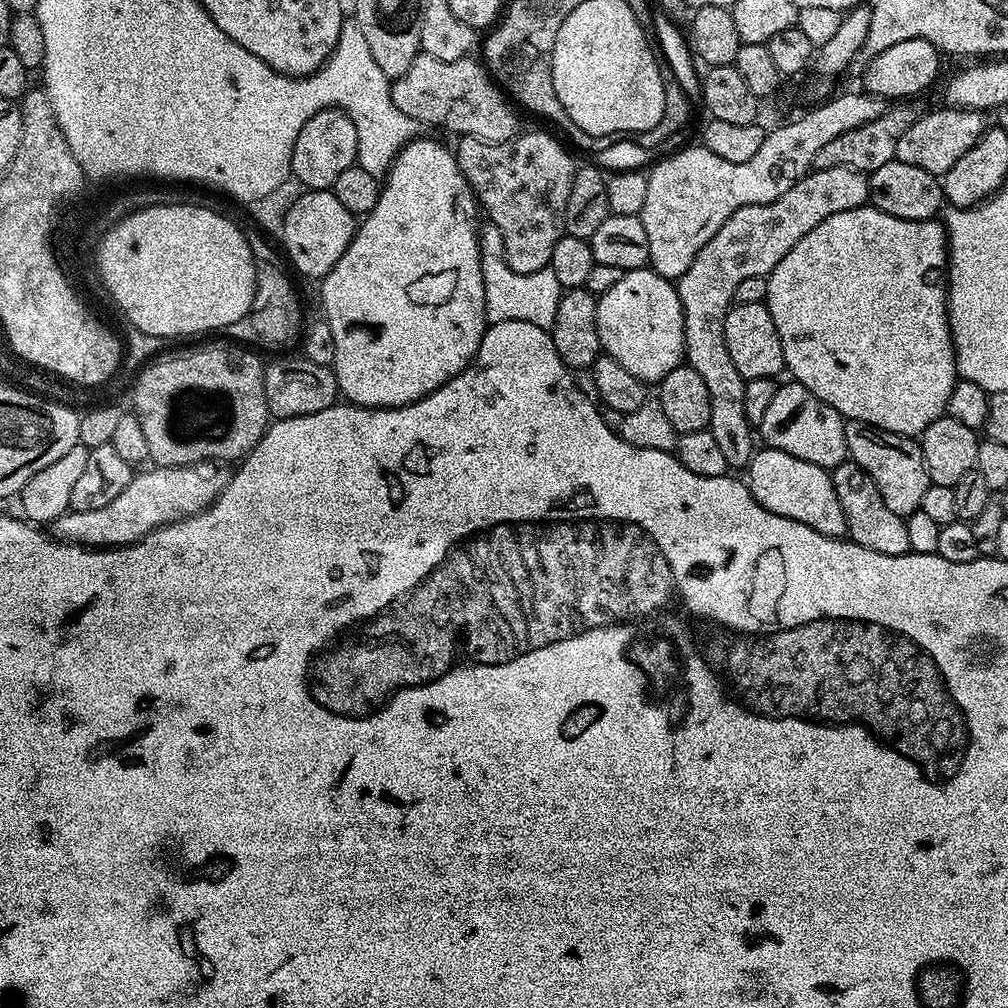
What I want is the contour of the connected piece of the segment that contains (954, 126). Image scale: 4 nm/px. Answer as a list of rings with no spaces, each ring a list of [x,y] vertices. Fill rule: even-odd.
[[[939,106],[933,112],[917,115],[916,121],[898,138],[898,150],[896,159],[902,162],[910,162],[910,166],[922,166],[922,170],[943,174],[966,154],[982,138],[986,131],[984,124],[985,113],[975,108],[949,108]]]

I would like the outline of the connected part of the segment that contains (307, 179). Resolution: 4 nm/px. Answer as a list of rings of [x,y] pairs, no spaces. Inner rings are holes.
[[[323,108],[314,118],[302,126],[298,142],[294,142],[292,155],[292,176],[308,190],[328,190],[332,183],[342,174],[342,170],[353,167],[358,157],[358,130],[354,122],[341,108]]]

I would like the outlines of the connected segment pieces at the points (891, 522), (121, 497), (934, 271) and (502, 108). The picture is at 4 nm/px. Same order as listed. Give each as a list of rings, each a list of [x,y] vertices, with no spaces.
[[[851,458],[831,469],[834,482],[834,494],[838,494],[838,502],[842,506],[842,514],[846,514],[846,536],[852,543],[866,550],[874,550],[878,554],[906,556],[910,551],[910,537],[906,534],[906,519],[894,514],[894,510],[882,502],[882,494],[878,494],[878,486],[874,486],[874,478],[862,470]]]
[[[205,462],[188,464],[184,468],[152,466],[149,472],[137,471],[130,486],[126,486],[110,506],[102,506],[102,510],[69,511],[59,516],[54,522],[55,535],[61,540],[85,546],[135,544],[147,532],[153,532],[163,524],[195,516],[213,504],[230,479],[229,473],[220,468],[223,467],[219,463]]]
[[[865,206],[863,208],[855,208],[854,210],[842,210],[842,214],[830,214],[830,218],[826,218],[826,222],[818,222],[818,226],[814,226],[814,230],[810,230],[810,234],[806,234],[806,238],[802,238],[802,242],[798,242],[798,246],[794,246],[794,250],[790,250],[790,254],[786,254],[786,258],[782,258],[782,262],[778,262],[778,266],[774,266],[774,270],[767,275],[768,299],[766,303],[770,310],[770,318],[774,318],[774,326],[778,330],[778,338],[782,342],[784,367],[789,373],[792,371],[791,379],[797,384],[806,386],[806,390],[810,390],[810,394],[814,394],[819,400],[826,402],[826,406],[834,406],[834,410],[838,410],[838,414],[844,417],[845,421],[860,420],[863,424],[881,428],[884,432],[897,432],[903,436],[919,437],[920,433],[926,430],[926,426],[930,426],[930,422],[934,422],[939,416],[945,415],[948,399],[958,379],[956,351],[952,345],[952,331],[948,325],[948,293],[945,288],[947,266],[948,233],[939,219],[907,220],[906,218],[894,218],[894,214],[886,214],[877,208]]]
[[[423,54],[416,56],[406,74],[391,81],[394,106],[398,106],[402,114],[414,121],[425,120],[426,123],[433,124],[436,128],[445,128],[448,132],[476,136],[491,144],[511,140],[518,132],[516,116],[512,113],[513,105],[494,83],[491,75],[477,64],[472,58],[441,62],[438,58]]]

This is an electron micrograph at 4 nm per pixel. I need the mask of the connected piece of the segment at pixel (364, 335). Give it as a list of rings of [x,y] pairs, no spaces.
[[[420,139],[409,140],[400,149],[400,153],[392,161],[392,167],[386,173],[374,210],[370,210],[367,216],[359,221],[356,237],[350,242],[346,254],[338,258],[334,270],[330,270],[330,274],[323,277],[319,285],[321,286],[320,296],[324,299],[322,316],[327,320],[330,330],[334,330],[334,362],[331,367],[336,374],[336,387],[339,395],[347,403],[361,404],[363,408],[401,408],[430,395],[450,378],[463,372],[469,367],[470,362],[475,361],[476,351],[484,337],[486,321],[484,319],[484,275],[480,261],[481,237],[476,236],[478,201],[472,195],[472,187],[460,172],[453,149],[443,148],[436,140]]]

